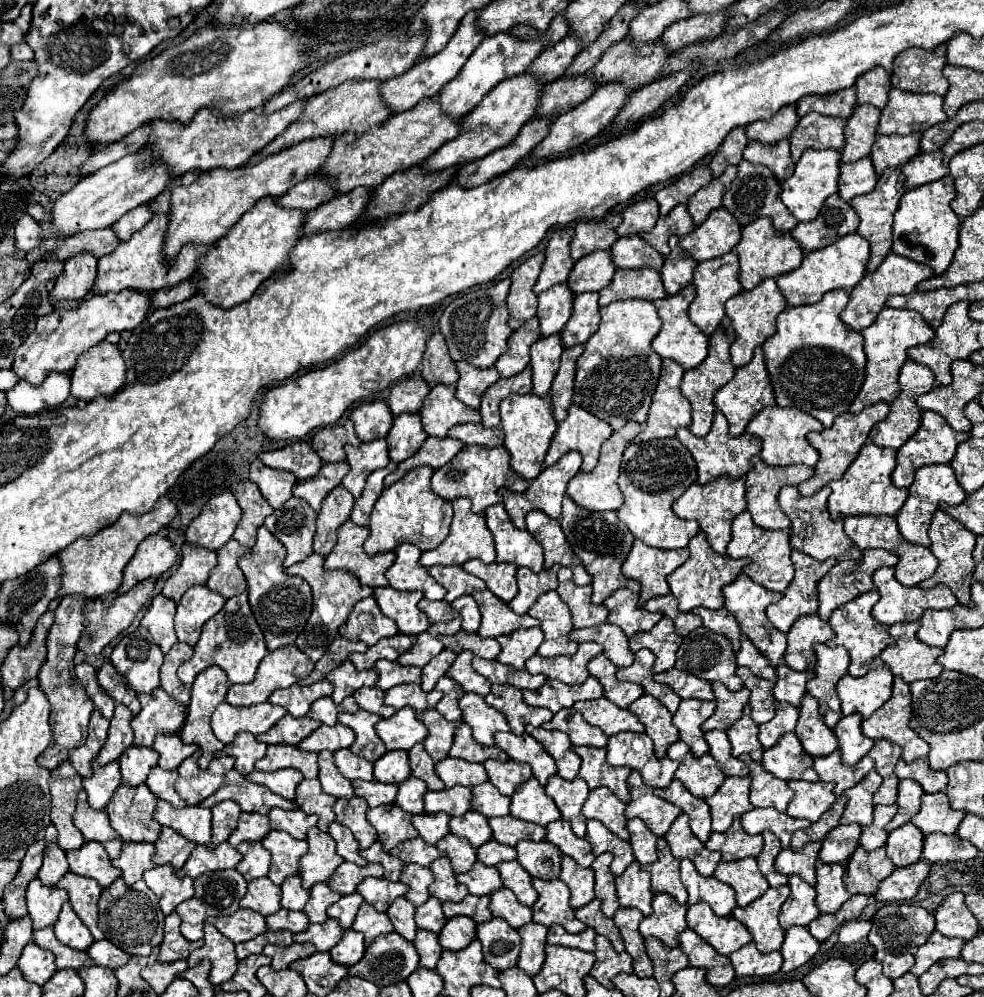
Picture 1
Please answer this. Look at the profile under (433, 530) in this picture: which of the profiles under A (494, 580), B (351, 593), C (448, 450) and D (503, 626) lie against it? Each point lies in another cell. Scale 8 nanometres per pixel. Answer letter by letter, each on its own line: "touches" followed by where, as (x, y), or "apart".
A: apart
B: apart
C: touches (407, 473)
D: apart

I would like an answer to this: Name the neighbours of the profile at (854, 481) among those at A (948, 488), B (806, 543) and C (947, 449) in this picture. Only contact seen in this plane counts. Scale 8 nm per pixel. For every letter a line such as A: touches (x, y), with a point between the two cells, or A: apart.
A: touches (904, 502)
B: touches (827, 507)
C: touches (893, 471)

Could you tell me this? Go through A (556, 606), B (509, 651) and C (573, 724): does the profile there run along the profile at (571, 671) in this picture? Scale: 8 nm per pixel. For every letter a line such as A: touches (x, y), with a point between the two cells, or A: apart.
A: touches (559, 655)
B: touches (527, 659)
C: apart

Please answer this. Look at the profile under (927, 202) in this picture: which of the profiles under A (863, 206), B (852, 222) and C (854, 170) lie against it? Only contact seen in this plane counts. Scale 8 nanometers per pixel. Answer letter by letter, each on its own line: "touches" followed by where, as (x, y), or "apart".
A: touches (893, 217)
B: apart
C: apart

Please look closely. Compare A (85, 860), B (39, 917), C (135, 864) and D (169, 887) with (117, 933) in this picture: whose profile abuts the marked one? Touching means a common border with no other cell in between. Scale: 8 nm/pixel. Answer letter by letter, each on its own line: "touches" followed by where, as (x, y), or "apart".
A: touches (112, 882)
B: apart
C: touches (130, 883)
D: touches (155, 896)

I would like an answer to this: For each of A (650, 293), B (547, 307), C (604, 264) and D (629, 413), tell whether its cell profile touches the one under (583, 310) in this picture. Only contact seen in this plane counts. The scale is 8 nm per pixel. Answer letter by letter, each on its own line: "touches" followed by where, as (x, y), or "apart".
A: touches (598, 300)
B: touches (570, 316)
C: touches (586, 292)
D: touches (597, 327)

